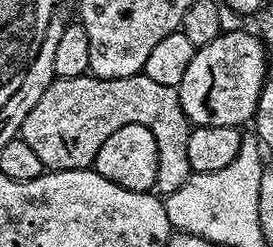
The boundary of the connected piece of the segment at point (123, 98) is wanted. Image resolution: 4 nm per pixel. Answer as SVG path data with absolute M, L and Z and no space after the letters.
M139 72L133 77L119 77L118 79L102 79L85 75L82 77L61 77L52 82L52 86L42 95L34 111L26 115L26 123L22 123L21 139L30 143L32 150L42 159L45 170L55 171L57 169L87 169L95 166L96 156L102 148L102 143L118 131L118 127L127 125L141 125L154 135L154 143L158 143L160 152L160 170L156 176L158 189L161 194L167 195L178 191L182 183L191 177L193 172L190 167L189 144L193 126L188 116L182 111L180 102L180 90L174 85L163 85L154 83L144 72Z

